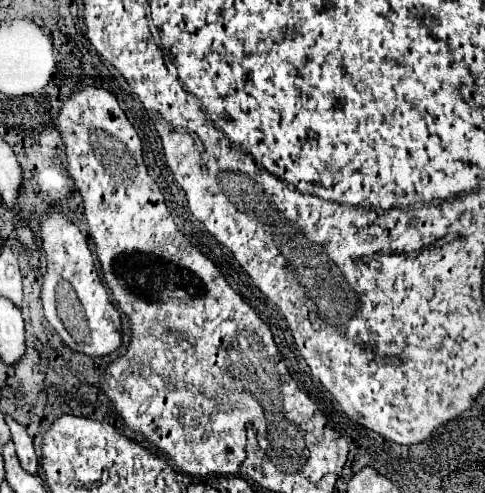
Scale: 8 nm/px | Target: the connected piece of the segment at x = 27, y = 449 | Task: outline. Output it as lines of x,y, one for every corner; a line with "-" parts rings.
6,416
6,424
12,432
12,440
16,444
16,454
20,458
20,464
26,472
30,474
38,474
38,458
36,458
36,452
34,452
34,446
32,446
32,438
28,436
28,432
16,422
12,420
10,416

